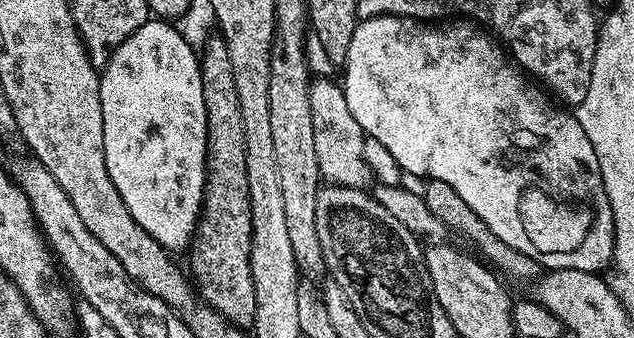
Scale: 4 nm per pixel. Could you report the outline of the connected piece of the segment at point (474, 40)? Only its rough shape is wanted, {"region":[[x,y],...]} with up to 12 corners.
{"region":[[371,16],[344,91],[403,171],[546,270],[601,273],[581,119],[501,43]]}

